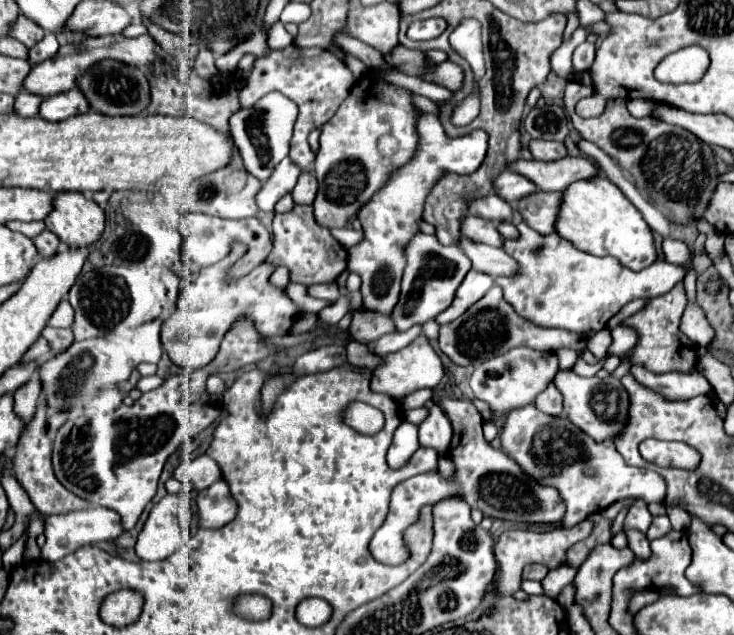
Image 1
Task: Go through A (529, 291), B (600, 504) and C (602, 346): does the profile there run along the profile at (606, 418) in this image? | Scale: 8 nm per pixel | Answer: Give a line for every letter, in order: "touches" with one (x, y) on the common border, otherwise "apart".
A: apart
B: touches (583, 430)
C: apart

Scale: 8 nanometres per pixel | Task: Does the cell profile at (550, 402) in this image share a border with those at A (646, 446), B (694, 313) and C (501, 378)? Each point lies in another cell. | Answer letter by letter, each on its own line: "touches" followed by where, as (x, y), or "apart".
A: apart
B: apart
C: touches (541, 391)

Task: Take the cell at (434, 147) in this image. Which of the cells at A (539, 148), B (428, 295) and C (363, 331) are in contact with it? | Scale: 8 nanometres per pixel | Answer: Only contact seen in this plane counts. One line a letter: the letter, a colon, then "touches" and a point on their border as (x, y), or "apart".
A: apart
B: touches (402, 272)
C: touches (376, 310)

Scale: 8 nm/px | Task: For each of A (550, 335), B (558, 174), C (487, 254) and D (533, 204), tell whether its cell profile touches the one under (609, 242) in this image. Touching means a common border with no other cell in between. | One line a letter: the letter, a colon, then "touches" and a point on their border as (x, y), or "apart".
A: apart
B: touches (580, 180)
C: apart
D: touches (557, 211)

